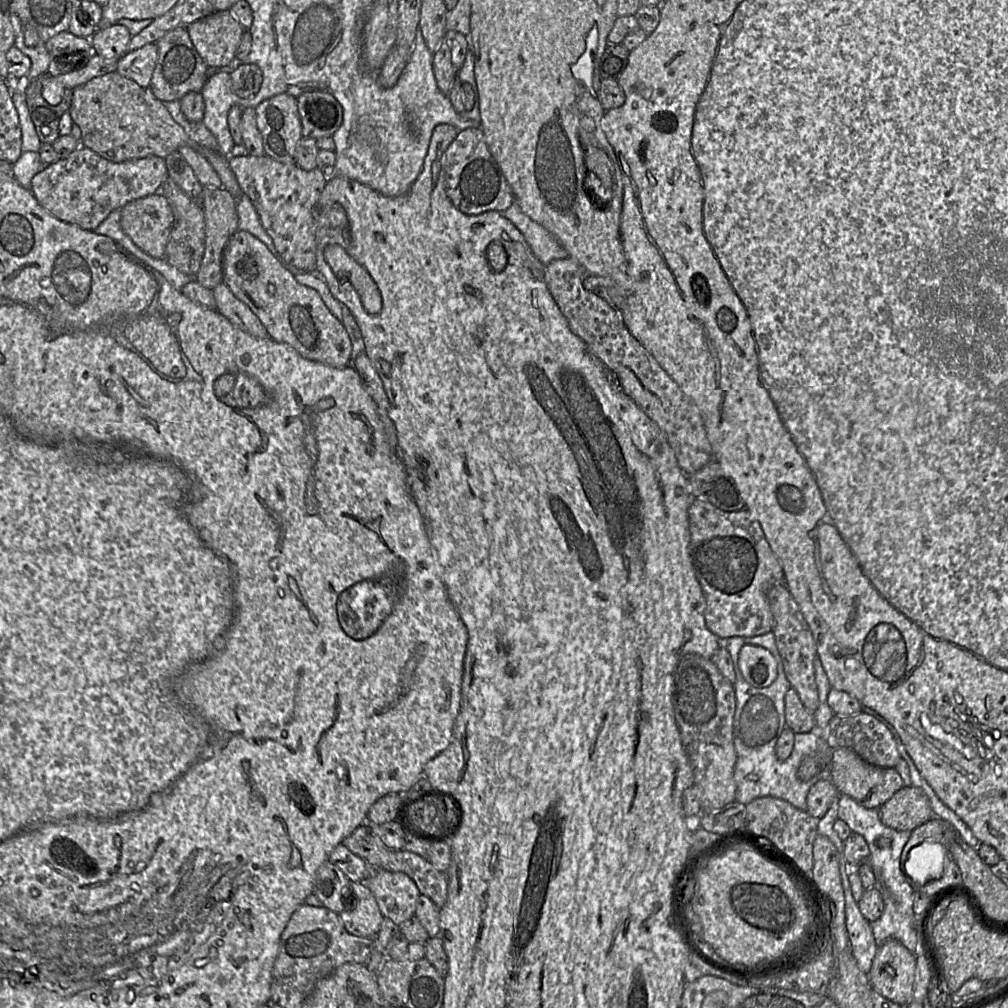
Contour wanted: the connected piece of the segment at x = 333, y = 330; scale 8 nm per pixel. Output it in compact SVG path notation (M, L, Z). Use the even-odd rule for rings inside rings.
M237 230L223 252L223 281L232 293L259 318L273 340L292 346L306 359L331 366L350 366L352 343L343 324L330 312L319 293L298 283L295 276L268 247L250 232Z

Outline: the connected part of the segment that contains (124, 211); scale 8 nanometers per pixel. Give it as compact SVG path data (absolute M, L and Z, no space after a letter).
M162 195L133 200L120 209L123 232L144 253L163 258L174 224L174 213Z

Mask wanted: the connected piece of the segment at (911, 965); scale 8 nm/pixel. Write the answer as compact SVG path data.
M888 939L878 946L868 975L873 991L901 1006L906 1006L913 993L916 970L915 955L896 939Z

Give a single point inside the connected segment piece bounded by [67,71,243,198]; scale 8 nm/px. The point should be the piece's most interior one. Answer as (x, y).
(119, 120)

